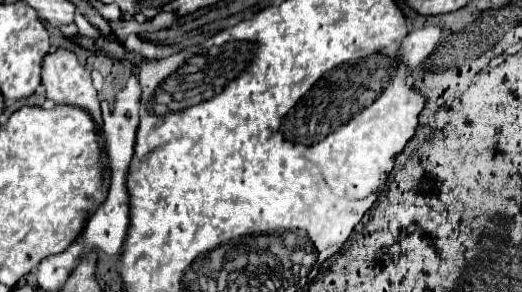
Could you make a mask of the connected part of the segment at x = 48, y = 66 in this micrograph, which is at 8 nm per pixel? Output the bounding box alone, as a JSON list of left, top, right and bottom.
[43,49,103,137]

